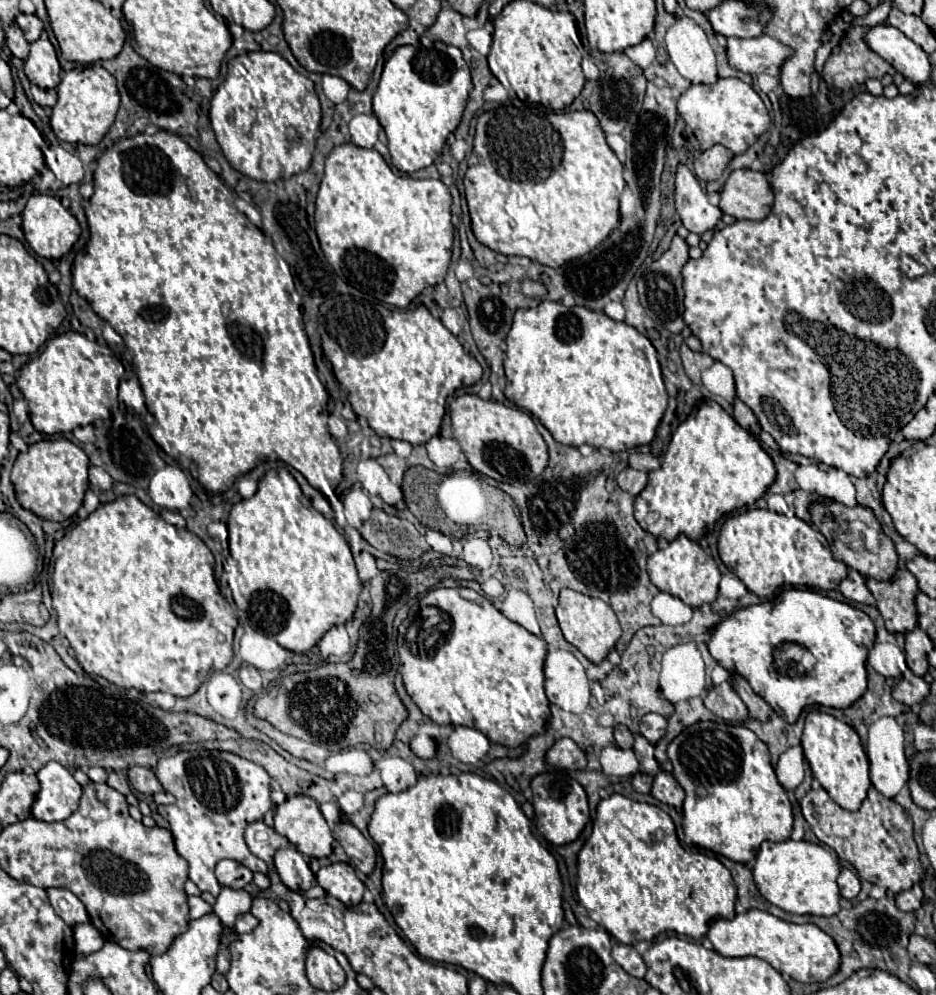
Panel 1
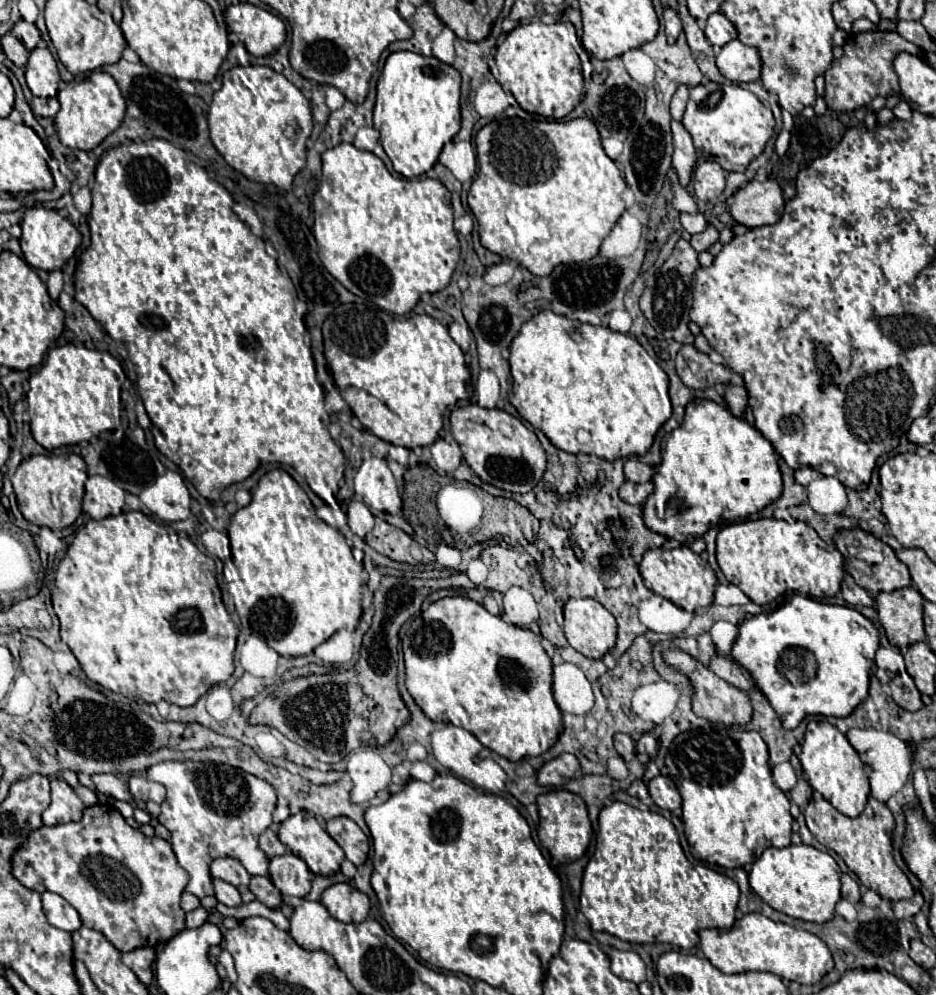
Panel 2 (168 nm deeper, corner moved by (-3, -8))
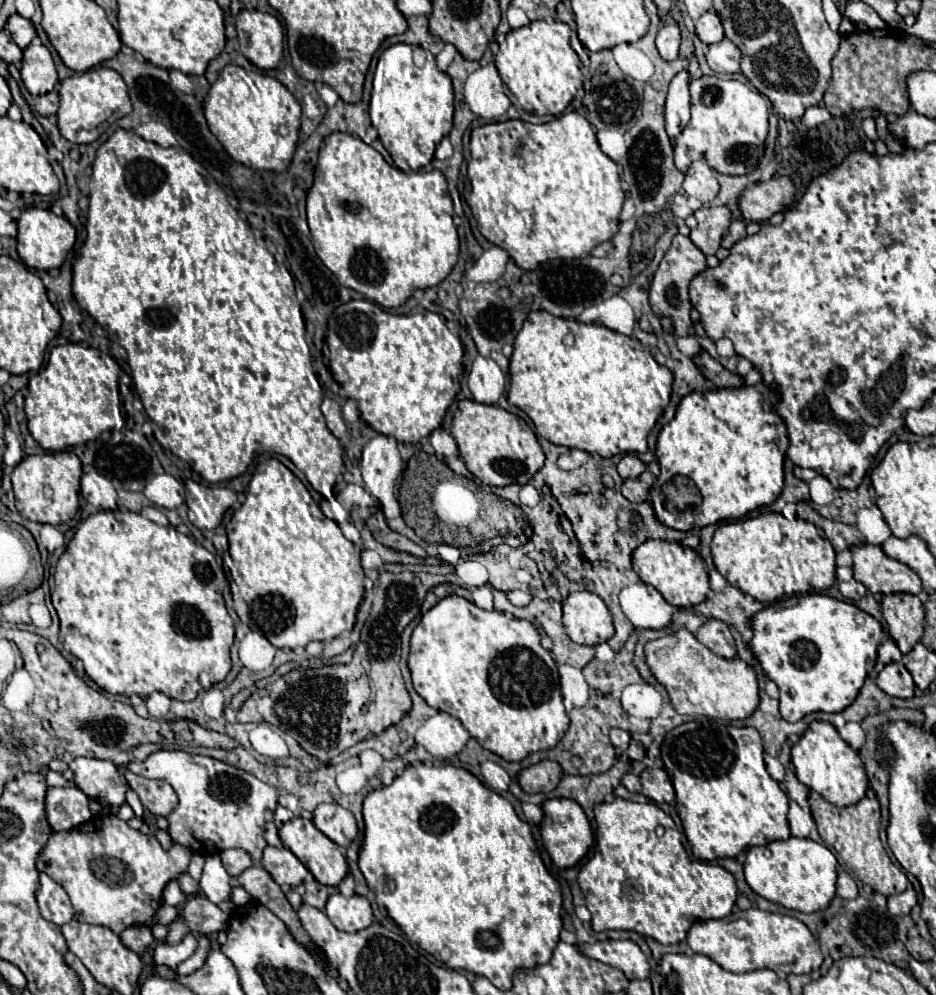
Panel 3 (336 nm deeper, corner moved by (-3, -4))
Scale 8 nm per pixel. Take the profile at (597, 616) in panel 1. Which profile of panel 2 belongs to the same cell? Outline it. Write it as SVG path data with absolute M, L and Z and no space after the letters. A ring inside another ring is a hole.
M569 599L563 607L565 637L589 659L601 659L617 641L615 617L595 599Z

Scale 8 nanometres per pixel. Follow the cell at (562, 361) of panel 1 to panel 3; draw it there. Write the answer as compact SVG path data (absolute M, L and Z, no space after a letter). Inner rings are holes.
M531 311L523 329L517 333L513 347L507 401L531 417L543 439L555 445L577 447L591 455L597 453L601 457L647 451L647 435L669 403L673 375L651 355L643 353L637 339L601 325L569 321L547 311Z

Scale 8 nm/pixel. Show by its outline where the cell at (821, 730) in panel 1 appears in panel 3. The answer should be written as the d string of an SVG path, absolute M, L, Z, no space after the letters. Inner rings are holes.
M813 721L799 743L791 747L791 763L795 765L797 779L809 789L821 793L835 807L847 807L865 797L867 775L863 761L857 751L853 751L837 733L831 723Z

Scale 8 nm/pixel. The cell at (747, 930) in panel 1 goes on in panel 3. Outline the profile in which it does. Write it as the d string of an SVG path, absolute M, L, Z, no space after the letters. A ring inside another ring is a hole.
M747 909L737 911L725 919L695 921L687 933L687 945L693 953L703 953L731 973L745 973L755 969L771 969L783 973L811 973L823 963L817 939L805 923L795 917Z

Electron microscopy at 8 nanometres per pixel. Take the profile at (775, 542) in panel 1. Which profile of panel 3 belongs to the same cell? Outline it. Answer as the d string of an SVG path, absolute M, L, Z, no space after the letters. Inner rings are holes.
M763 513L753 519L719 525L711 543L713 563L729 585L761 603L783 595L825 591L835 583L835 551L823 529L803 519L785 519L781 513Z

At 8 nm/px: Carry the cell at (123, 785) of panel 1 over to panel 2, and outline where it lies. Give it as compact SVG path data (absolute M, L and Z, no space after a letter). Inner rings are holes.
M103 773L103 775L93 775L93 781L95 781L95 785L97 785L103 793L107 793L107 795L111 795L111 797L115 797L115 799L131 801L129 787L127 787L127 783L125 783L121 777L111 775L111 773Z

